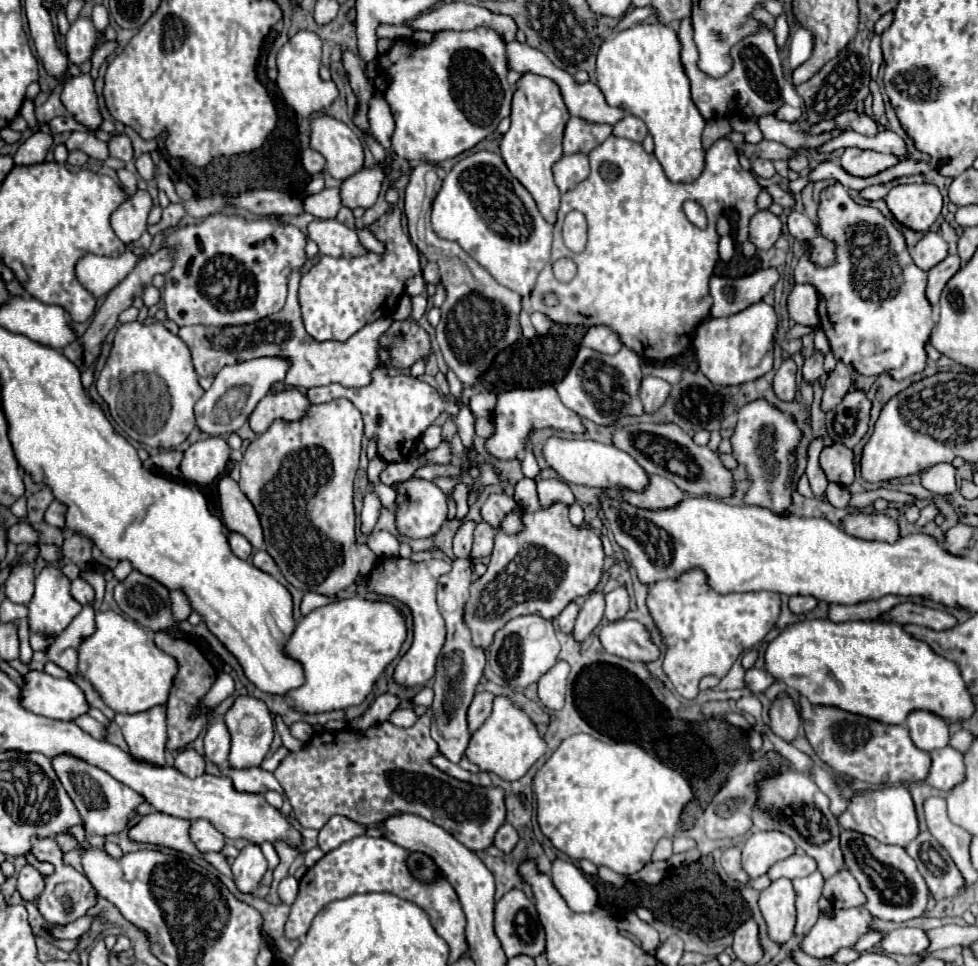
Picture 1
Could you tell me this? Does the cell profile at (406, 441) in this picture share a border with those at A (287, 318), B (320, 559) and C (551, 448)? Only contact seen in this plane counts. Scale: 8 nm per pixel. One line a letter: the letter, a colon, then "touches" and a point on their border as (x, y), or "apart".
A: touches (343, 384)
B: touches (352, 403)
C: apart

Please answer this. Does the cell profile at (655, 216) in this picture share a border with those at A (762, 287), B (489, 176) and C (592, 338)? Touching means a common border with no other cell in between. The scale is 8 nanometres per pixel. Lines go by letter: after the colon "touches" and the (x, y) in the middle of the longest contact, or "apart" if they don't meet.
A: touches (710, 297)
B: touches (545, 265)
C: touches (610, 329)

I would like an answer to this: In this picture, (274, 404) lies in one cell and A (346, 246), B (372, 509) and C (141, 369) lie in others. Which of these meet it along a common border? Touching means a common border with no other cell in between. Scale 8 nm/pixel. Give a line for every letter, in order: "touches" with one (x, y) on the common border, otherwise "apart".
A: apart
B: apart
C: apart

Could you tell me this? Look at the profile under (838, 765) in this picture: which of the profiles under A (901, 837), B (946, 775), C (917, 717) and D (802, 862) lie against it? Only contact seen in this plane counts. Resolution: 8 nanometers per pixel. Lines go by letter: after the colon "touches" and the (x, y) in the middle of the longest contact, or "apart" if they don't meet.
A: touches (896, 785)
B: touches (928, 766)
C: touches (913, 741)
D: apart

